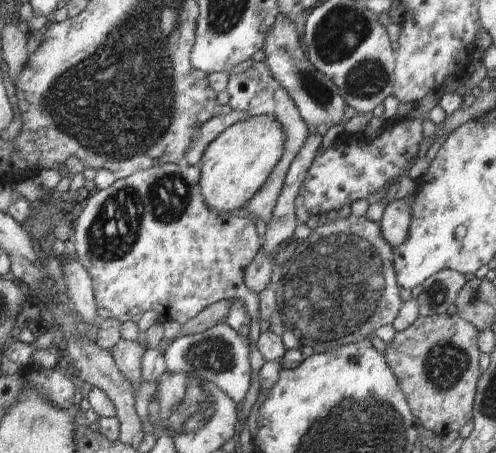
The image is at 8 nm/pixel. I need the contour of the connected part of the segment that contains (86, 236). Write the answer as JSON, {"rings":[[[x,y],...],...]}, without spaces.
{"rings":[[[166,163],[156,165],[146,170],[136,171],[126,178],[117,179],[112,186],[108,187],[108,190],[99,190],[88,198],[86,206],[84,206],[74,223],[74,240],[71,240],[70,250],[90,275],[94,298],[96,299],[96,310],[100,320],[112,318],[123,323],[132,321],[134,316],[142,316],[147,310],[152,310],[152,312],[159,314],[160,319],[167,319],[172,315],[176,315],[179,321],[184,323],[198,316],[207,306],[212,306],[212,304],[221,300],[237,299],[242,300],[242,304],[248,310],[248,316],[251,320],[260,322],[259,294],[250,292],[244,284],[244,272],[246,272],[246,268],[250,266],[262,247],[262,239],[256,231],[255,220],[234,216],[230,213],[212,212],[212,208],[208,208],[208,204],[204,202],[200,192],[200,169],[199,164]]]}

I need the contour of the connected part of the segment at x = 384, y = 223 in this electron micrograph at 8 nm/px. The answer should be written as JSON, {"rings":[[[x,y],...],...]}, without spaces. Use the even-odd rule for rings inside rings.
{"rings":[[[392,200],[387,204],[382,220],[378,222],[384,240],[395,249],[407,238],[411,223],[411,210],[406,202]]]}

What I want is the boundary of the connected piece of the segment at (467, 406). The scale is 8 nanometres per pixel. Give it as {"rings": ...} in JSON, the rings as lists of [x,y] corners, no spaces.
{"rings":[[[459,313],[434,316],[419,316],[413,324],[396,331],[390,344],[386,344],[384,358],[398,380],[412,414],[421,422],[422,430],[445,436],[451,431],[460,431],[472,418],[474,396],[480,378],[480,349],[478,331]]]}

